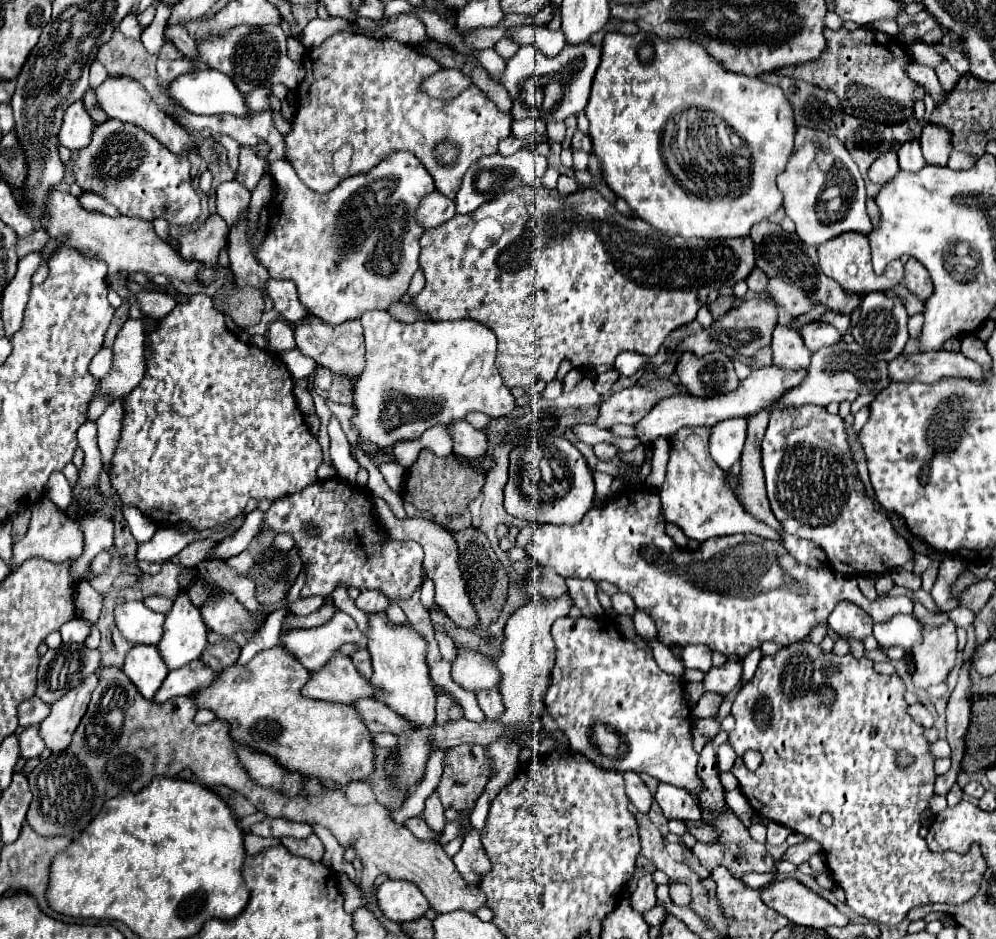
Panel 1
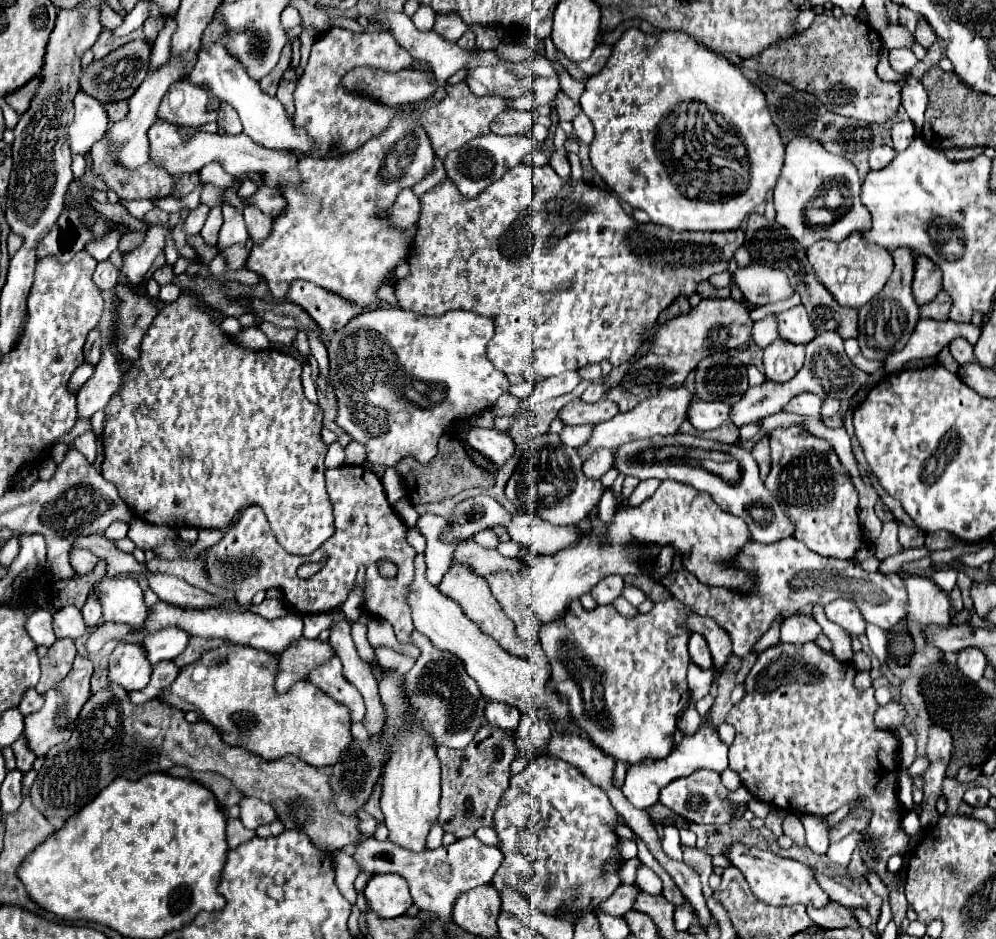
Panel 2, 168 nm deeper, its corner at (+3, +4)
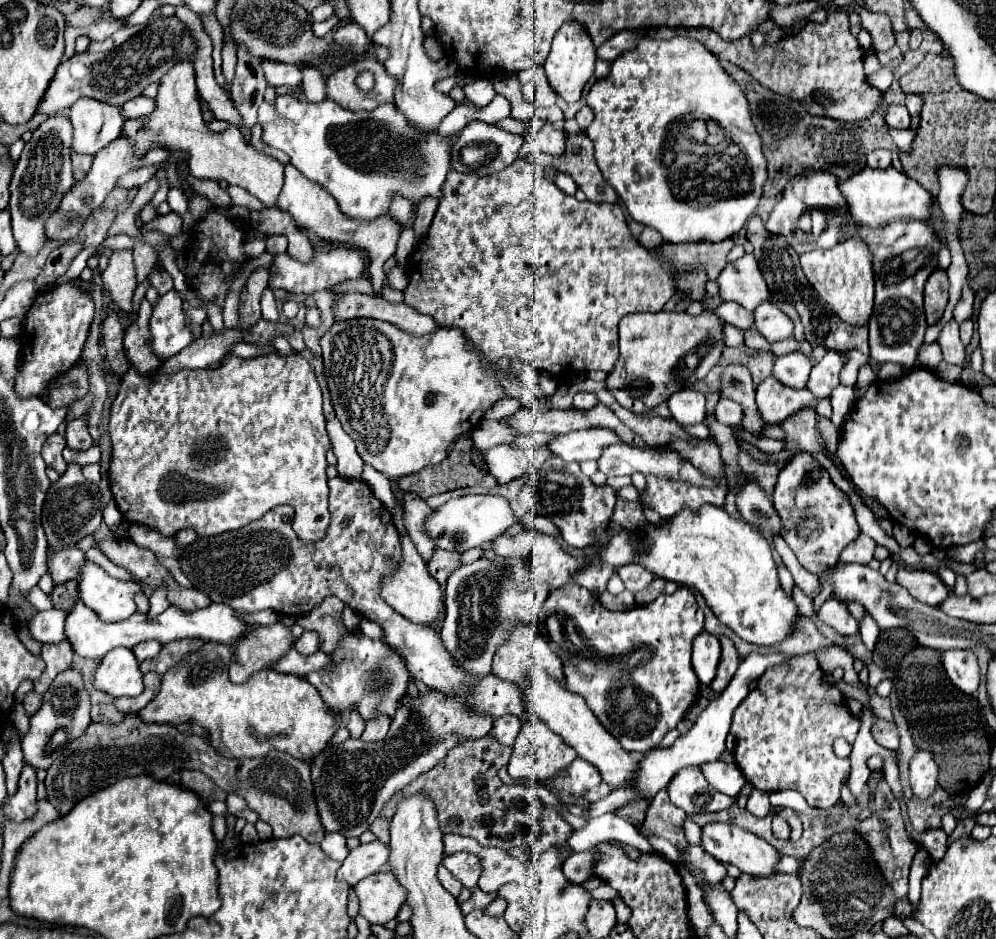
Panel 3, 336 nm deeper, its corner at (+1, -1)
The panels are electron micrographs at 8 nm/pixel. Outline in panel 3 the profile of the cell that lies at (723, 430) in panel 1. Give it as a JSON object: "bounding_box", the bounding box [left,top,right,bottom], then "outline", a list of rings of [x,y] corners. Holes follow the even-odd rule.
{"bounding_box":[668,391,706,425],"outline":[[[676,391],[668,399],[672,417],[682,425],[698,425],[706,421],[706,395],[700,391]]]}

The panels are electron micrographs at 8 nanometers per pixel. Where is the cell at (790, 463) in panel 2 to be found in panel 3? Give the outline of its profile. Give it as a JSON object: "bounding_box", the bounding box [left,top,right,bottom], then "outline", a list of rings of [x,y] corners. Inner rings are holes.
{"bounding_box":[774,449,860,575],"outline":[[[794,449],[792,459],[778,473],[774,487],[774,507],[778,507],[778,515],[782,515],[784,541],[794,551],[800,565],[814,575],[818,575],[816,567],[838,563],[842,549],[860,533],[848,495],[832,483],[830,473],[804,449]]]}

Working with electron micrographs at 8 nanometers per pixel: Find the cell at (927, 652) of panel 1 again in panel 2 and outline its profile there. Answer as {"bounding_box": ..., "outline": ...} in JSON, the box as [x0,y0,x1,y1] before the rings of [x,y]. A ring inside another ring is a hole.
{"bounding_box":[904,576,950,650],"outline":[[[906,576],[904,586],[910,598],[908,630],[918,650],[926,646],[920,626],[922,624],[948,624],[950,622],[950,598],[948,594],[924,576]]]}

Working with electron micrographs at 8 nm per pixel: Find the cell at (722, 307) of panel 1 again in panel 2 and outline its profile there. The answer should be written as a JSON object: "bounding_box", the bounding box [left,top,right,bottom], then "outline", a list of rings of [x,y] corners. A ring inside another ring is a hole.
{"bounding_box":[696,280,730,298],"outline":[[[706,280],[698,284],[696,292],[698,292],[702,298],[718,298],[718,296],[720,296],[720,298],[728,298],[728,296],[730,296],[730,294],[728,294],[728,288],[716,290],[716,288],[714,288],[710,282],[706,282]]]}

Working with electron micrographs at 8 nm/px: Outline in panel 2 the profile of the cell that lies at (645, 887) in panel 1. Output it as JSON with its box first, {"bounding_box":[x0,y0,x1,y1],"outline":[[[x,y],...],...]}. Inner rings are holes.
{"bounding_box":[596,884,638,916],"outline":[[[620,884],[612,892],[612,896],[608,896],[604,902],[600,902],[596,906],[596,910],[602,914],[610,914],[610,916],[624,916],[628,910],[632,910],[632,902],[634,902],[636,894],[638,894],[636,884],[630,884],[630,886]]]}

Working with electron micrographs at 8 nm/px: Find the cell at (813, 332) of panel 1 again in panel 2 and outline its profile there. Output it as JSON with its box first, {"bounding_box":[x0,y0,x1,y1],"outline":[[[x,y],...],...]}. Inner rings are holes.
{"bounding_box":[776,304,816,344],"outline":[[[802,304],[776,314],[776,322],[778,322],[780,338],[784,338],[792,344],[808,344],[816,336],[814,328],[810,324],[810,316]]]}

